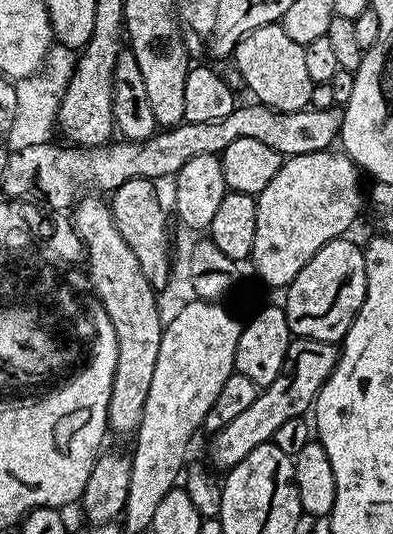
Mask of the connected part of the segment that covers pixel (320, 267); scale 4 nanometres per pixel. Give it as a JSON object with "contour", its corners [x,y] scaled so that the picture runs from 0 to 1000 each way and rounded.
{"contour":[[[868,444],[819,459],[819,466],[809,466],[809,474],[799,474],[799,481],[784,491],[779,504],[768,504],[768,511],[758,511],[758,519],[748,519],[748,526],[733,532],[728,539],[733,554],[718,562],[718,573],[746,629],[863,644],[873,637],[875,625],[891,616],[891,609],[931,556],[926,466],[913,453],[893,455],[891,449],[893,446]]]}

